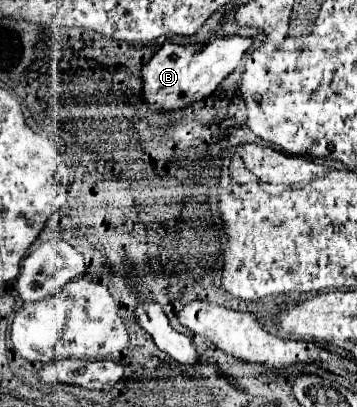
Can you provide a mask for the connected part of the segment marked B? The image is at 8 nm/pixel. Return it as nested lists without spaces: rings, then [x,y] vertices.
[[[239,34],[213,36],[203,44],[175,44],[167,40],[155,56],[143,66],[143,98],[159,110],[183,108],[195,100],[211,96],[217,86],[239,66],[243,54],[249,50],[251,38]]]

